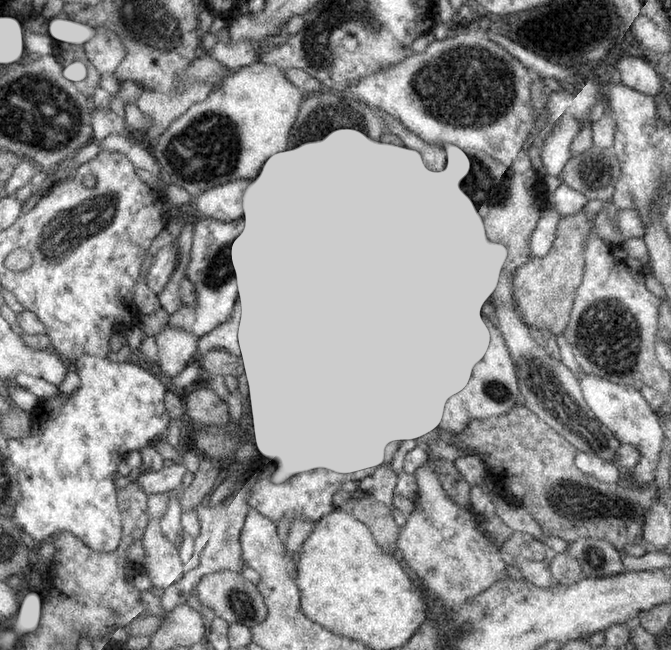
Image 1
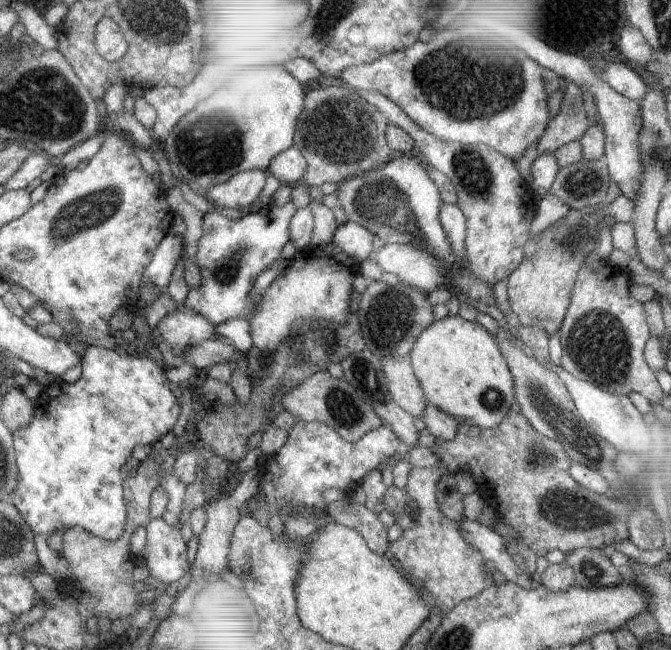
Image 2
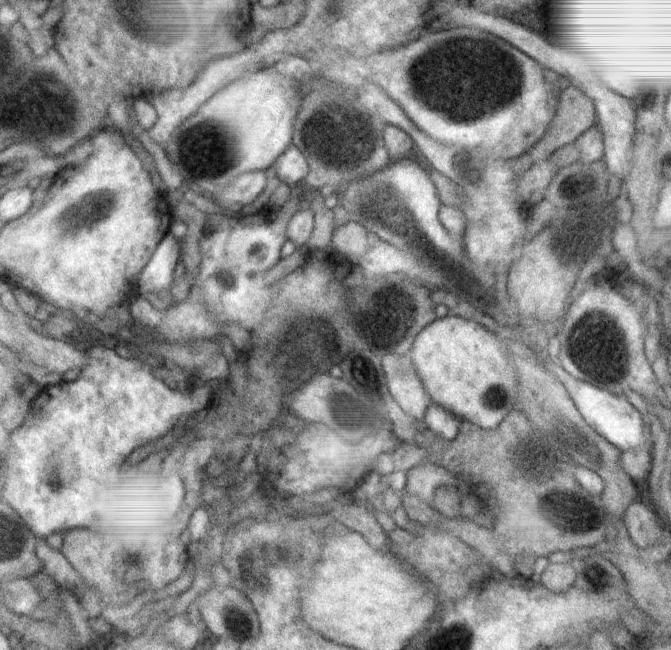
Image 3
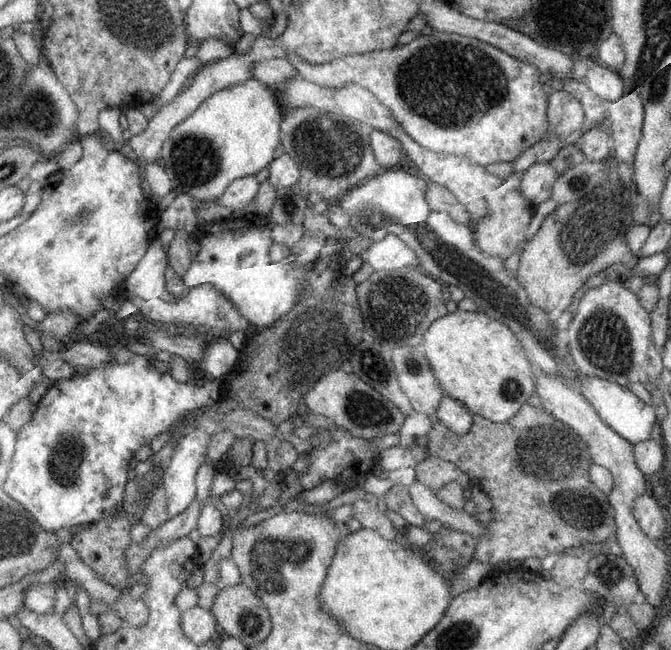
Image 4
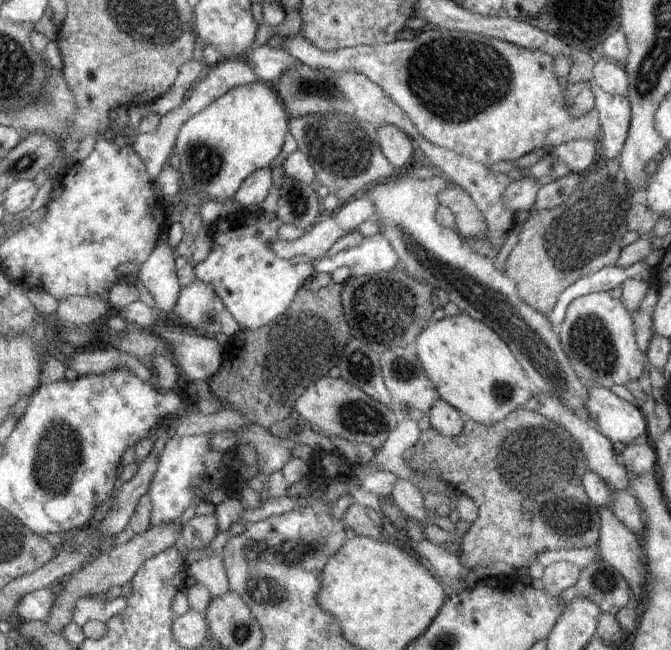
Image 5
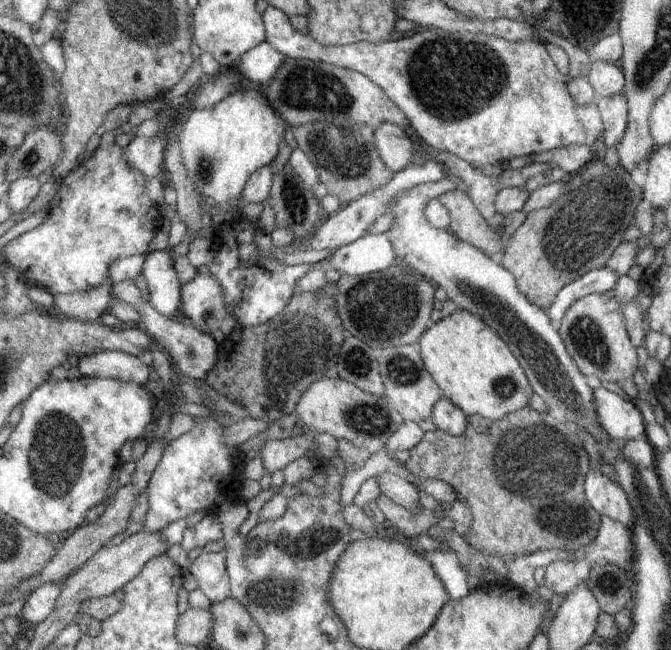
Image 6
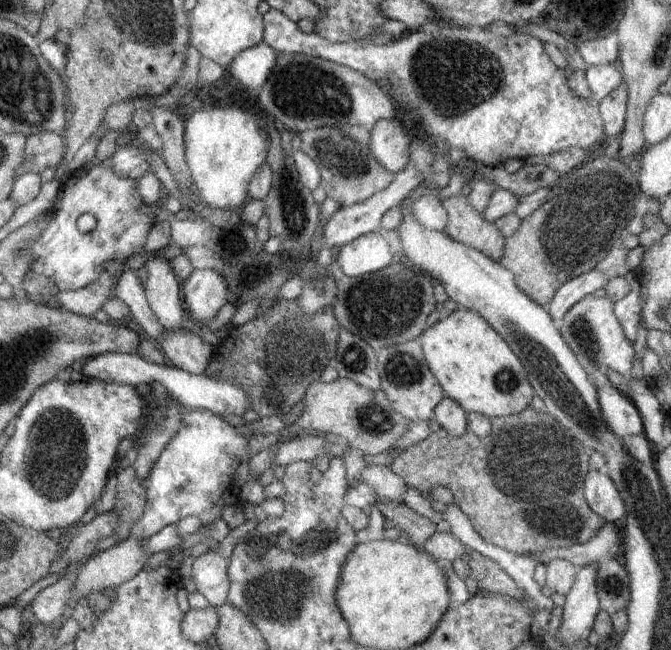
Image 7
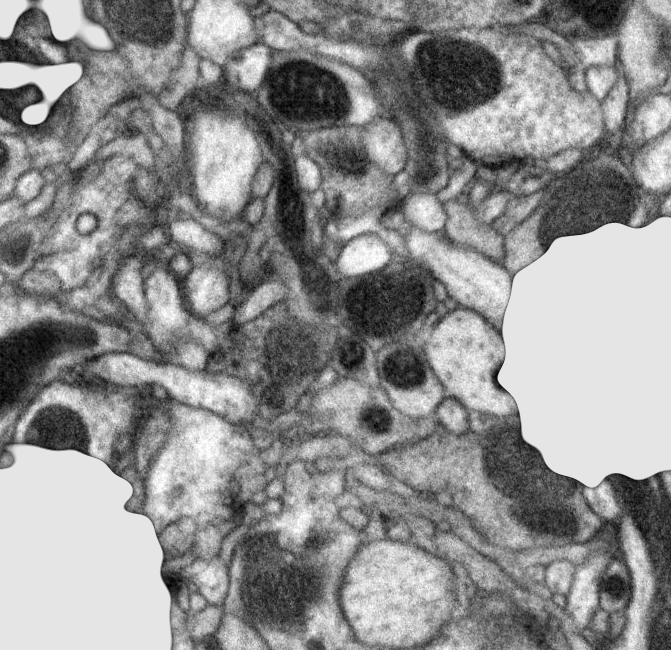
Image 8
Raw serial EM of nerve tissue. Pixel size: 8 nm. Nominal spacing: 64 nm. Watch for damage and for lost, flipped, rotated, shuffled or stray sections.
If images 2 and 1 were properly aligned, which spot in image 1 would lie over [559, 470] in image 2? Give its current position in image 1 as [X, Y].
[566, 461]

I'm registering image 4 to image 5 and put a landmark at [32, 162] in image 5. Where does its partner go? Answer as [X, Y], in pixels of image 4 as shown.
[21, 167]

